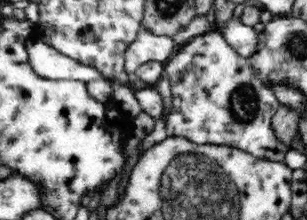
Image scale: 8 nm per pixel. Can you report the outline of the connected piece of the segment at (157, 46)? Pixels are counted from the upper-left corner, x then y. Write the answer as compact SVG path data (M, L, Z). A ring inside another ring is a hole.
M141 29L137 40L129 45L124 54L123 70L131 74L141 64L152 60L165 63L177 50L170 36L155 36L147 29Z

